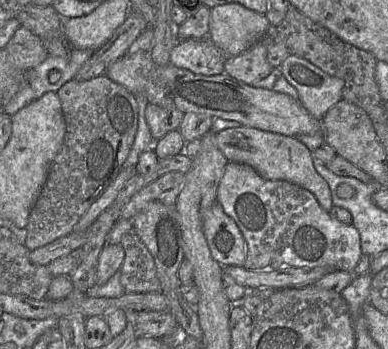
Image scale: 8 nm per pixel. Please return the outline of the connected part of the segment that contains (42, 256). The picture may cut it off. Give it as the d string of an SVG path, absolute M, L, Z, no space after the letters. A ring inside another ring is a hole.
M73 230L43 247L30 251L29 259L33 264L48 265L52 261L80 248L86 242L86 239L87 231L76 232Z

